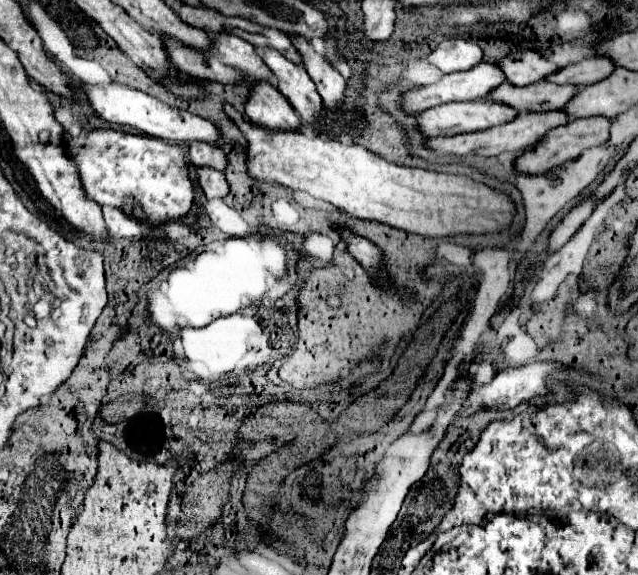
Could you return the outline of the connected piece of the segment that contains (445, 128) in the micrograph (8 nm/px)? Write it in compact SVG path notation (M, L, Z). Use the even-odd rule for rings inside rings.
M469 101L469 103L447 103L423 111L417 121L421 131L429 137L439 135L459 135L481 129L491 129L495 125L509 123L517 117L511 105L497 101Z

